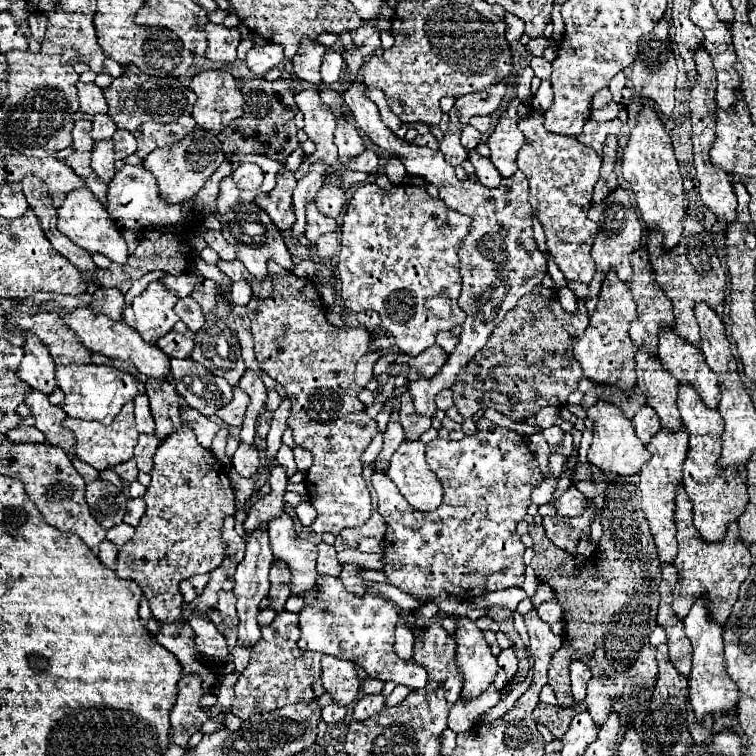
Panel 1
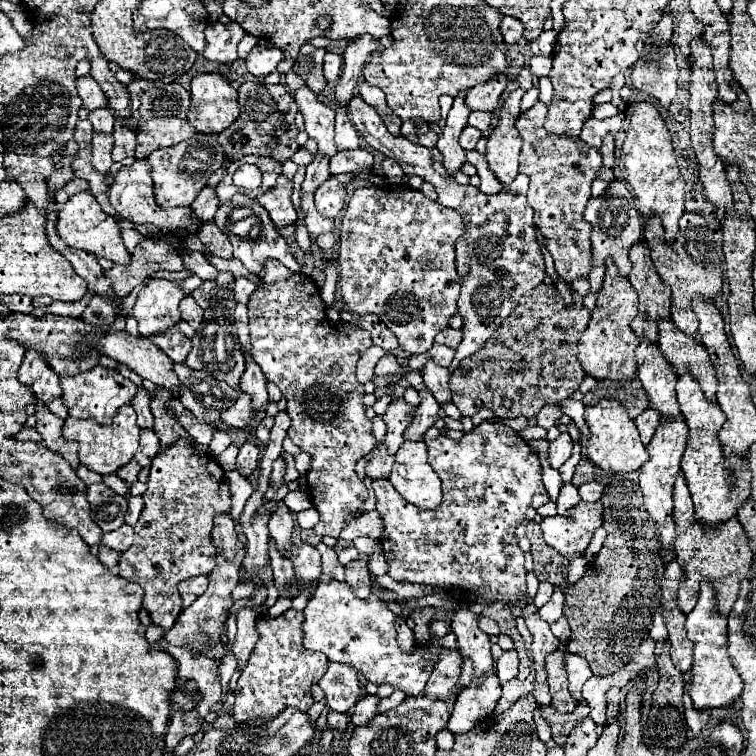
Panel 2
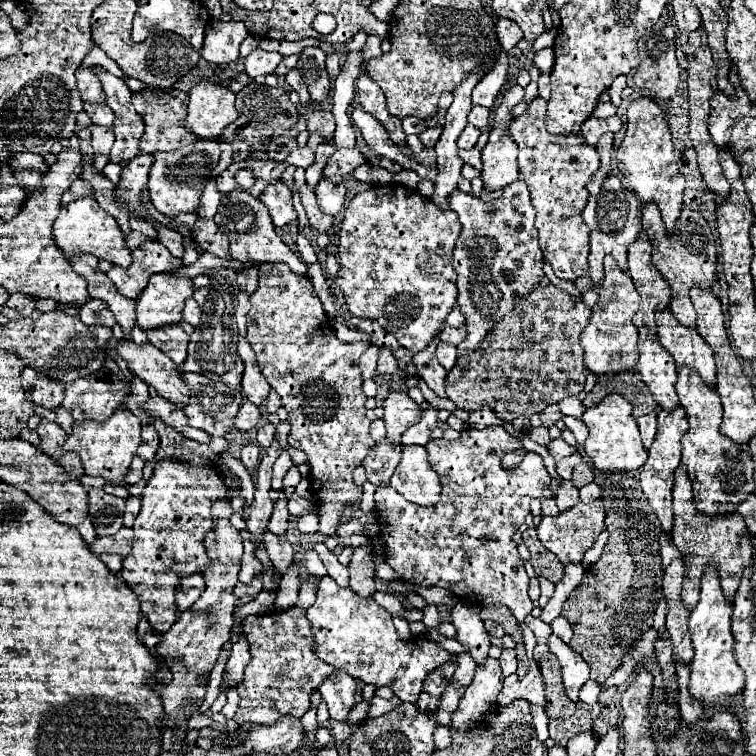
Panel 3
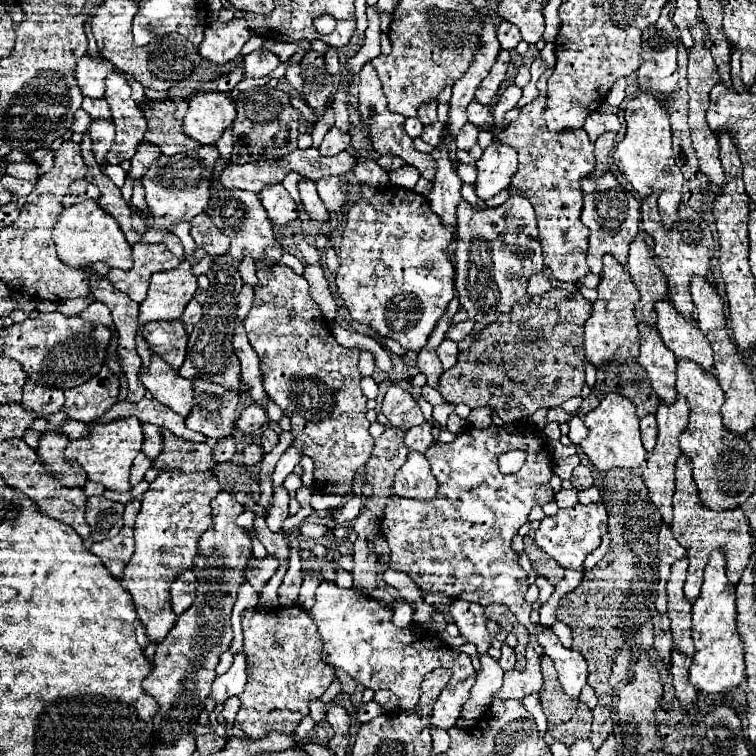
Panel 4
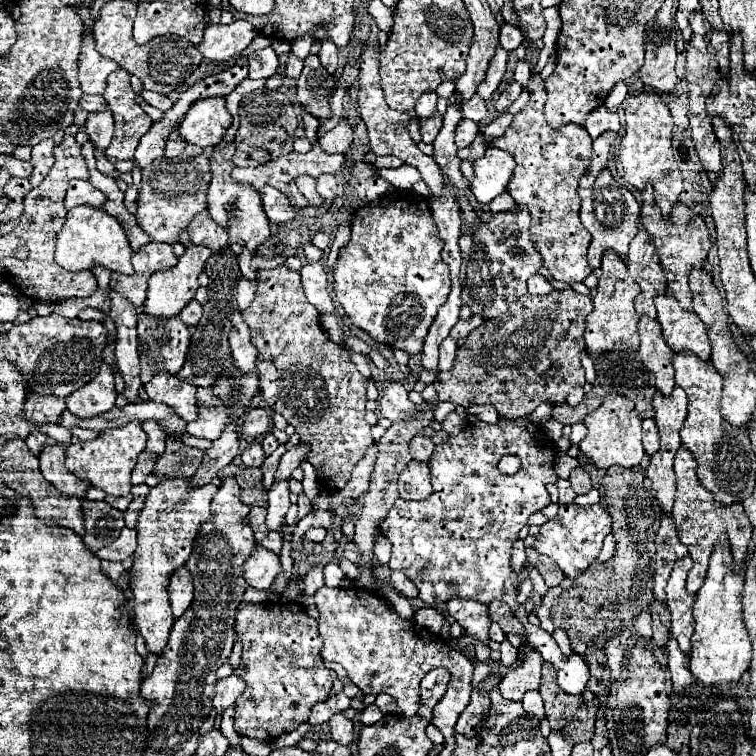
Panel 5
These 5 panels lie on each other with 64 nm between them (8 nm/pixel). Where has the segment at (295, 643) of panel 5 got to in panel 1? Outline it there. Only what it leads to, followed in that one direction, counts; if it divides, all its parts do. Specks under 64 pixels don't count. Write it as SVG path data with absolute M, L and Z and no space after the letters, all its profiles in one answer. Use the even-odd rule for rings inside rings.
M280 612L270 626L262 626L260 630L262 638L252 646L250 662L236 682L236 698L232 714L238 716L240 720L248 720L250 716L262 712L272 712L286 704L314 700L312 682L322 674L320 664L322 654L300 650L296 644L300 640L298 614Z

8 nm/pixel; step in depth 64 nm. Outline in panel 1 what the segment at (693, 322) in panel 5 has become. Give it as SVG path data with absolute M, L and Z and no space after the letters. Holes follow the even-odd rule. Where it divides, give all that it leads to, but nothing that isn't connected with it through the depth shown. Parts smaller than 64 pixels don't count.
M662 328L658 356L666 370L678 378L678 382L690 382L700 392L706 406L718 406L718 380L716 374L708 368L700 348L686 344L686 340L680 338L672 328Z

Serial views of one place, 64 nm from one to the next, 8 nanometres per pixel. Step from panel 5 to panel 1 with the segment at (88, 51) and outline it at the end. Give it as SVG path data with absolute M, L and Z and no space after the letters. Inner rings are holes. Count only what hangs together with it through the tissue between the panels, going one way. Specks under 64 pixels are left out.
M78 82L76 86L78 86L78 98L80 98L80 112L84 114L86 120L92 120L94 114L108 110L106 98L94 82L88 82L88 84Z

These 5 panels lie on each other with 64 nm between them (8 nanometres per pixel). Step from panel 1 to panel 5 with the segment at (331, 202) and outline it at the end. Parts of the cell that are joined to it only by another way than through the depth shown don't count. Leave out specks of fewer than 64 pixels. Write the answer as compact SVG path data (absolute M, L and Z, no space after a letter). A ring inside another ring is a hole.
M322 174L318 178L318 192L324 200L334 200L338 196L338 184L332 174Z

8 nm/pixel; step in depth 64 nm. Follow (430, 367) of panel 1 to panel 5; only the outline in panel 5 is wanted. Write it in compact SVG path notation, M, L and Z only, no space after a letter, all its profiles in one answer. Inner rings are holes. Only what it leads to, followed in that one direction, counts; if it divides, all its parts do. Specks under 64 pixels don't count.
M446 338L446 340L440 344L438 372L446 372L446 370L450 370L450 366L454 364L454 358L456 358L456 350L458 350L458 344L456 344L454 338Z

